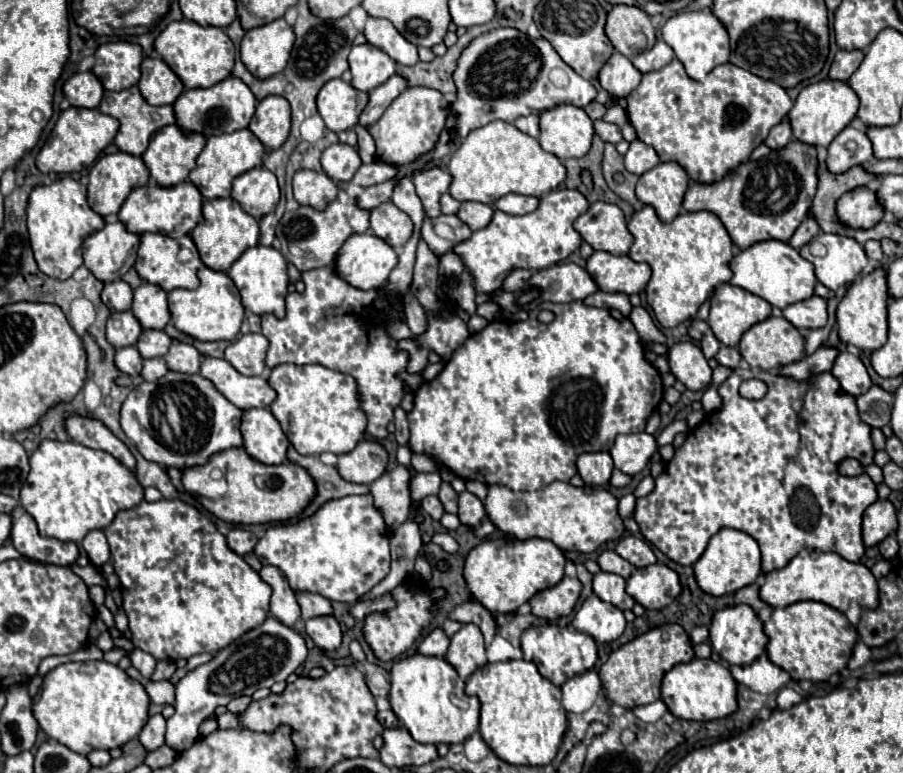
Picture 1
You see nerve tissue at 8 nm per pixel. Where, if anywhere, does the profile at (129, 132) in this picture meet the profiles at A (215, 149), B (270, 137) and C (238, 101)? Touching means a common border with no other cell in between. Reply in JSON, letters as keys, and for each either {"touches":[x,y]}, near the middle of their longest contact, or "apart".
{"A":"apart","B":"apart","C":{"touches":[174,114]}}

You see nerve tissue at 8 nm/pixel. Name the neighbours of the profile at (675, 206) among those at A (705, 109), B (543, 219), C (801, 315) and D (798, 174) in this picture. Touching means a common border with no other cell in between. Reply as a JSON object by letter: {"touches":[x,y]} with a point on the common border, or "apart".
{"A":{"touches":[680,166]},"B":"apart","C":"apart","D":{"touches":[684,195]}}

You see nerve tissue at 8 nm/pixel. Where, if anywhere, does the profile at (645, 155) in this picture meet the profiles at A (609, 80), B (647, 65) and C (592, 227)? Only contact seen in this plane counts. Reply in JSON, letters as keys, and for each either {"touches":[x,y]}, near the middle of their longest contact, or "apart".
{"A":"apart","B":"apart","C":"apart"}

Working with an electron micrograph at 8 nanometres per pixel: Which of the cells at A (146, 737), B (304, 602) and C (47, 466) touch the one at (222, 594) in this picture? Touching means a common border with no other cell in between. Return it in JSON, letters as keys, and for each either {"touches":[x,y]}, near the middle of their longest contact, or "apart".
{"A":"apart","B":"apart","C":{"touches":[122,509]}}

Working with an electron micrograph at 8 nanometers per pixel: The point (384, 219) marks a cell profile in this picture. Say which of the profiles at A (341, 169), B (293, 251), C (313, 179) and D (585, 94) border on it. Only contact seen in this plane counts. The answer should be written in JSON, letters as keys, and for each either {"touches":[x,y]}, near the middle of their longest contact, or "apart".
{"A":"apart","B":{"touches":[369,220]},"C":"apart","D":{"touches":[380,204]}}

